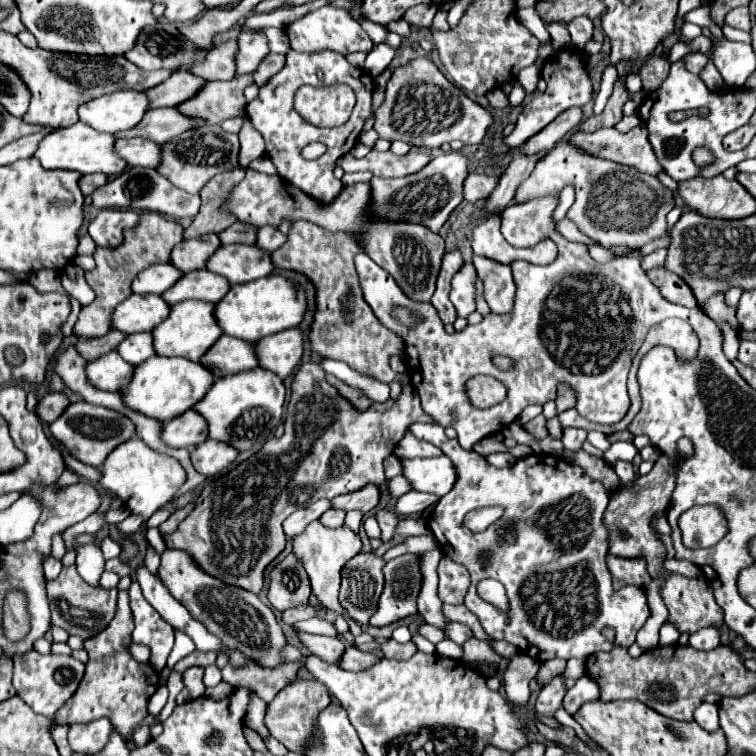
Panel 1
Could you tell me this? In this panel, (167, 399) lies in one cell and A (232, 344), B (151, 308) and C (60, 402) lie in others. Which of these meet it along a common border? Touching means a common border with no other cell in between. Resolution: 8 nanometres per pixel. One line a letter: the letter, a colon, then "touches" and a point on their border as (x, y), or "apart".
A: touches (208, 367)
B: apart
C: apart

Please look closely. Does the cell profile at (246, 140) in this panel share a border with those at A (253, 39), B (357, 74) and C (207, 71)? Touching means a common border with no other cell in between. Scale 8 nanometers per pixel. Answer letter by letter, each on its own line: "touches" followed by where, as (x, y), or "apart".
A: apart
B: touches (256, 130)
C: apart

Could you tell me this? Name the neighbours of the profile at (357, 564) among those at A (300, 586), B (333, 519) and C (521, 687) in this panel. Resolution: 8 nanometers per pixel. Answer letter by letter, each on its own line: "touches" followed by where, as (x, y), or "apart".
A: apart
B: apart
C: apart

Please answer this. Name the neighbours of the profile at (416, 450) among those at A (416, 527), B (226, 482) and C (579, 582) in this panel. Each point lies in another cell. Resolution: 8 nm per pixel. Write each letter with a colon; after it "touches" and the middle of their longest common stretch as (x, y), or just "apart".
A: apart
B: touches (400, 440)
C: touches (425, 441)

